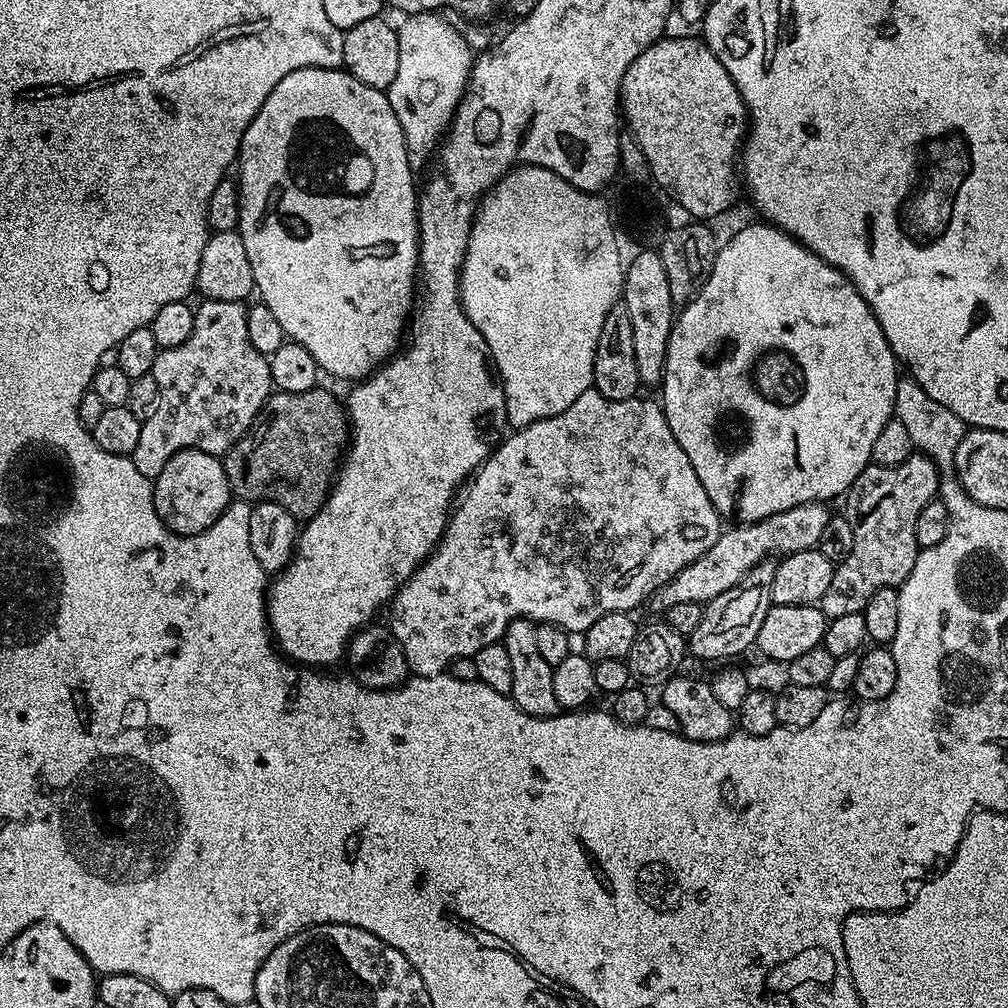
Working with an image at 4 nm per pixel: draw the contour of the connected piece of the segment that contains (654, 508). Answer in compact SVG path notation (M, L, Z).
M590 387L578 394L578 398L574 398L574 402L570 402L570 406L562 410L562 414L554 414L554 418L542 418L538 422L530 422L525 428L509 431L496 445L488 459L471 477L467 485L468 493L466 488L459 497L454 511L448 517L444 537L436 545L432 555L416 569L416 573L402 585L390 601L391 634L398 646L402 646L404 660L415 675L441 675L460 656L473 656L475 652L482 650L482 646L503 641L508 624L521 618L541 624L557 624L569 634L583 634L587 628L594 626L594 622L598 622L598 618L602 618L602 614L631 613L632 608L638 607L643 600L645 603L652 593L658 591L666 582L670 582L670 578L674 578L686 566L706 554L710 546L714 546L722 531L720 513L714 510L702 482L698 482L698 474L694 474L694 466L690 466L686 450L682 450L674 434L670 434L670 426L664 417L663 408L655 399L640 399L602 398L602 394L598 394L595 387Z

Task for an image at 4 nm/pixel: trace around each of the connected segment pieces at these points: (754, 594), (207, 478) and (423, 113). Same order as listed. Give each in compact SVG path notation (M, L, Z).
M769 558L767 560L763 560L761 564L754 565L751 570L745 574L742 579L740 579L739 582L733 588L730 590L726 590L722 594L718 594L718 598L714 598L713 600L709 600L707 604L703 605L704 613L702 614L702 618L698 622L698 626L695 628L695 630L692 631L692 635L687 637L686 640L686 648L689 653L692 652L694 655L697 656L700 660L724 660L720 662L728 662L731 660L728 660L731 658L731 656L740 656L743 654L744 651L747 650L747 648L751 649L753 645L755 645L756 639L758 638L758 630L762 626L762 618L766 618L766 614L768 613L768 609L772 607L772 583L774 582L774 574L776 573L776 566L777 561L775 559Z
M193 448L174 454L174 458L162 466L162 474L156 476L152 485L152 497L158 518L169 532L180 536L196 536L214 526L234 499L223 459Z
M433 11L403 17L404 25L399 25L397 34L398 72L386 89L396 122L402 126L406 158L416 170L427 162L432 147L434 152L438 141L447 133L472 76L472 45L465 33L460 33L450 21L440 16L443 15Z

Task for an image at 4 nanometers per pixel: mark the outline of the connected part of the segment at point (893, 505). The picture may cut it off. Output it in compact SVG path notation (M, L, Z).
M923 454L908 456L904 462L898 462L898 466L871 463L862 470L862 474L858 474L858 478L854 478L851 488L846 493L847 515L855 518L852 526L854 546L850 546L850 554L846 554L846 558L835 565L834 578L830 578L830 587L826 589L826 594L822 594L818 605L828 620L842 618L842 614L863 612L866 602L870 602L870 594L903 584L910 570L914 570L916 556L921 550L914 538L918 513L921 512L922 506L926 506L926 502L937 499L940 481L936 463Z

